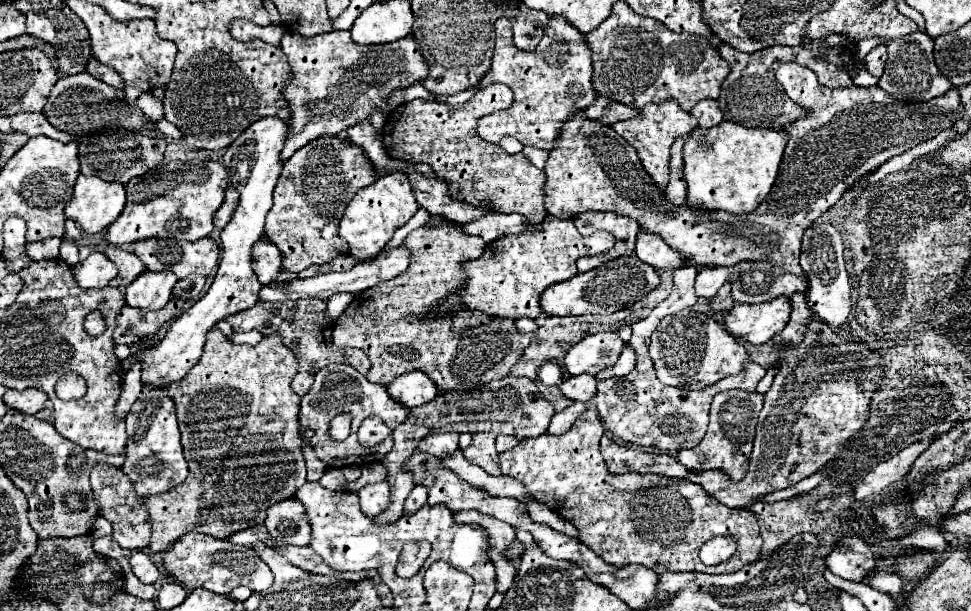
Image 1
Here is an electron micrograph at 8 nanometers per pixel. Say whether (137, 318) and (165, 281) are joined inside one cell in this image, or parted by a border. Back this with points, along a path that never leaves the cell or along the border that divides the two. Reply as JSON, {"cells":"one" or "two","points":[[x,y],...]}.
{"cells":"two","points":[[127,304],[130,307],[157,311],[158,309],[164,308],[168,304],[168,301],[171,301],[171,298],[173,298]]}

